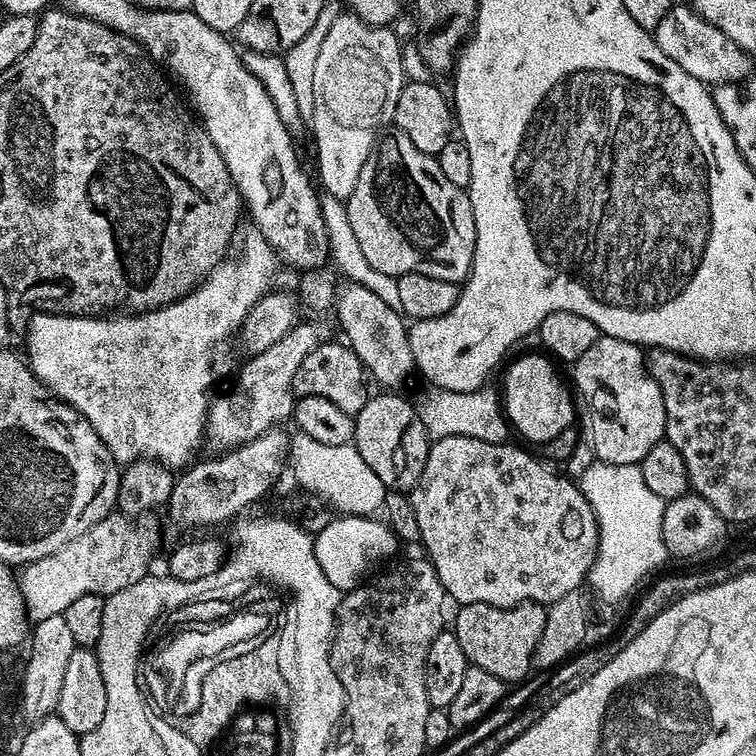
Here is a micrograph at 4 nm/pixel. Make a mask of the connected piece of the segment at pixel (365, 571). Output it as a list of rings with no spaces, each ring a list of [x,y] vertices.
[[[337,515],[314,536],[314,554],[318,558],[318,566],[322,566],[322,574],[326,574],[330,586],[342,594],[354,590],[377,569],[387,565],[387,560],[396,552],[396,546],[398,547],[397,536],[388,524],[383,519],[371,520],[368,516]]]

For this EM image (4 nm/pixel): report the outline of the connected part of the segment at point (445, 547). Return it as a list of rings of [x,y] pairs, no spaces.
[[[451,436],[441,440],[432,440],[426,466],[422,466],[422,478],[410,489],[415,517],[418,518],[418,528],[421,530],[419,543],[424,546],[427,559],[432,561],[434,570],[442,582],[445,593],[456,599],[457,605],[462,604],[489,604],[499,608],[513,608],[519,604],[542,604],[550,606],[558,602],[558,598],[566,598],[575,588],[581,587],[587,581],[588,573],[592,571],[592,563],[598,550],[600,531],[594,518],[594,510],[590,502],[582,494],[579,483],[575,479],[567,480],[559,476],[547,463],[535,460],[529,449],[515,448],[512,442],[495,444],[494,442],[482,442],[478,438],[466,438],[465,436]]]

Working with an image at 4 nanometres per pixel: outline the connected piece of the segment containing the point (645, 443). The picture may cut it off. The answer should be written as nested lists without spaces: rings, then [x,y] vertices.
[[[600,335],[599,338],[594,342],[594,346],[590,346],[590,350],[586,350],[586,354],[582,354],[582,358],[578,358],[576,361],[574,361],[574,368],[576,368],[576,388],[575,391],[578,393],[580,391],[580,396],[582,399],[584,399],[584,408],[586,411],[588,411],[588,432],[586,428],[586,436],[588,439],[588,436],[590,439],[592,439],[592,452],[597,461],[601,464],[639,464],[640,460],[642,458],[646,458],[646,454],[650,454],[650,449],[653,448],[653,446],[658,446],[658,442],[660,440],[664,439],[664,431],[666,430],[666,406],[662,406],[662,390],[658,390],[658,382],[654,382],[654,378],[650,375],[648,372],[648,362],[646,359],[646,352],[645,349],[641,348],[638,344],[631,344],[630,342],[626,342],[622,338],[614,338],[613,336],[606,336],[606,335]]]

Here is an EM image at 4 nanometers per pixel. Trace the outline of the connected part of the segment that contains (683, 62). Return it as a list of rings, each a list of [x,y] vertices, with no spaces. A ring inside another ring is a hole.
[[[677,3],[671,8],[666,18],[658,22],[654,35],[657,46],[662,54],[666,54],[666,58],[674,58],[674,62],[678,62],[678,66],[682,66],[686,74],[698,78],[704,84],[734,84],[753,75],[753,57],[734,42],[730,42],[730,38],[726,38],[726,34],[722,34],[718,26],[710,26],[710,22],[693,12],[687,3]]]

